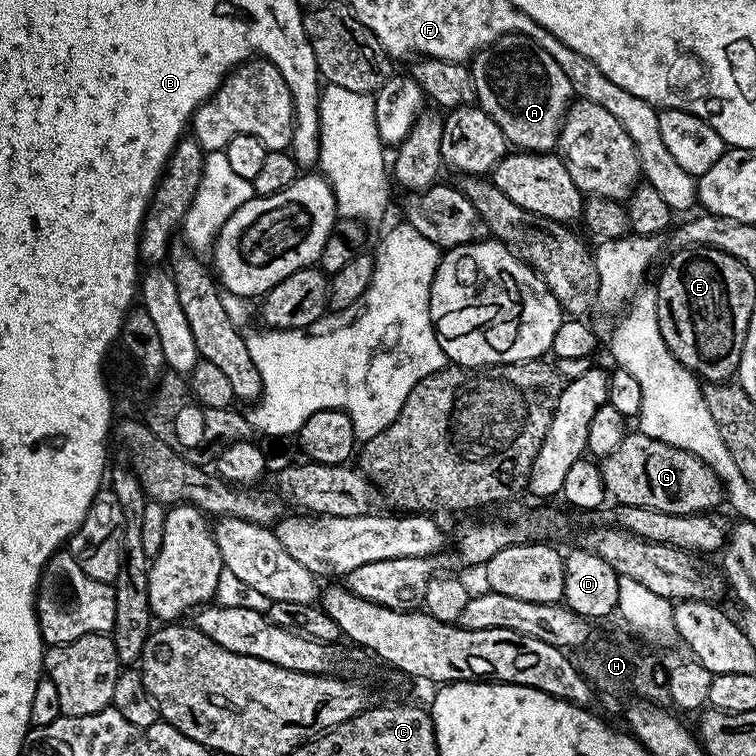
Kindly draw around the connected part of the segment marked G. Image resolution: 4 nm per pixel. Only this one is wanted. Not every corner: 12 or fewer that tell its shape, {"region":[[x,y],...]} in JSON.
{"region":[[629,431],[599,461],[620,506],[671,516],[719,509],[702,458]]}

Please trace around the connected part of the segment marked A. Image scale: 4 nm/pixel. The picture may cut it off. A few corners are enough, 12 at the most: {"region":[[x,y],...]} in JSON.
{"region":[[511,32],[470,61],[475,103],[513,149],[552,152],[566,70]]}

